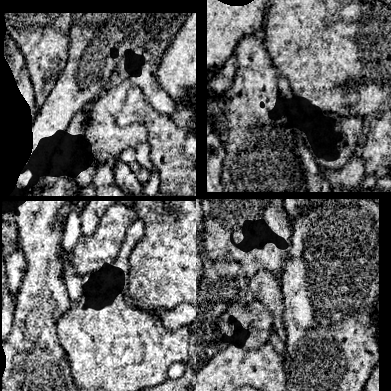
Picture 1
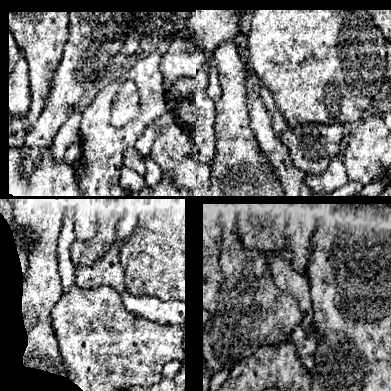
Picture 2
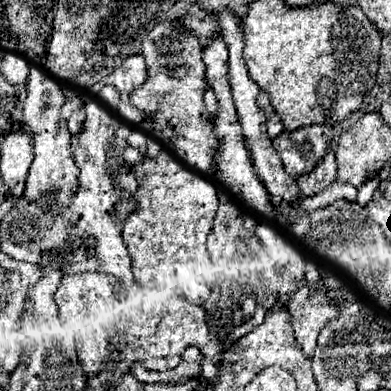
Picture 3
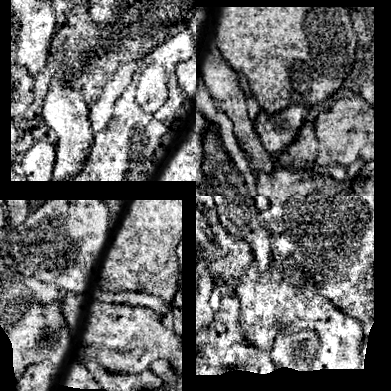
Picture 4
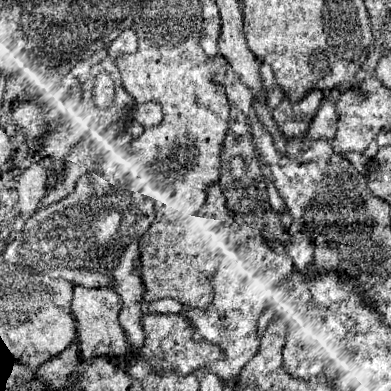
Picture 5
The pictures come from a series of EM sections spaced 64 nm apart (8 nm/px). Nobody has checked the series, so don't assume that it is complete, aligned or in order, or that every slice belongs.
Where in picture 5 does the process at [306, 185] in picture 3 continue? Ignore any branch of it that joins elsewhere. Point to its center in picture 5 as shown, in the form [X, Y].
[324, 126]

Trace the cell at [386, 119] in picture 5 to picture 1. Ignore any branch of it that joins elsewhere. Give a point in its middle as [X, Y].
[390, 140]

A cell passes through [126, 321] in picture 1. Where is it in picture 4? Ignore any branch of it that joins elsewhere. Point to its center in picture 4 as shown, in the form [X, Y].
[124, 338]

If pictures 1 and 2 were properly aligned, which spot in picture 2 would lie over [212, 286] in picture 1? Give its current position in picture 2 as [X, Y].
[239, 292]

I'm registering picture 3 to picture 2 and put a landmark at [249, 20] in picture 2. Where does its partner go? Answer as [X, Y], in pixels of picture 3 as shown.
[243, 24]

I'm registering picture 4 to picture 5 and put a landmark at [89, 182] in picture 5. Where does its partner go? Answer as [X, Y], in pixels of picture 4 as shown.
[99, 164]

